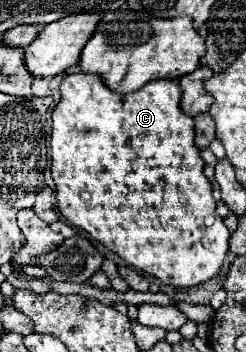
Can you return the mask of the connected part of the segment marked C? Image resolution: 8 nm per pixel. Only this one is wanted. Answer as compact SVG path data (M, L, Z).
M78 72L78 74L64 76L64 80L60 84L60 92L62 92L62 98L56 104L56 108L52 110L52 138L50 138L50 148L52 148L50 172L52 172L54 184L56 184L56 206L58 206L60 214L72 226L86 230L94 240L104 244L110 252L118 254L122 260L126 260L134 268L138 268L150 276L156 276L160 282L164 282L168 286L190 288L190 286L198 286L198 284L212 280L220 272L224 258L228 254L230 232L222 224L222 218L216 214L216 200L212 198L212 186L202 172L204 162L200 158L198 148L194 146L194 120L190 116L182 114L182 108L180 108L180 96L182 96L180 86L174 80L152 80L146 86L142 86L138 92L116 94L116 92L108 90L100 82L98 76Z

